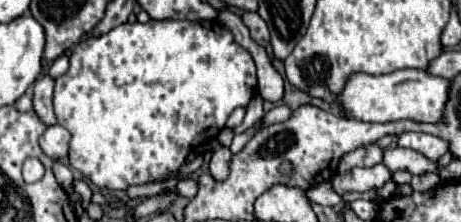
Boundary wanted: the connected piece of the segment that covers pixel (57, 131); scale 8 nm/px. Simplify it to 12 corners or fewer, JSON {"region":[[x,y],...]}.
{"region":[[60,124],[40,136],[42,150],[54,160],[68,154],[70,132]]}

